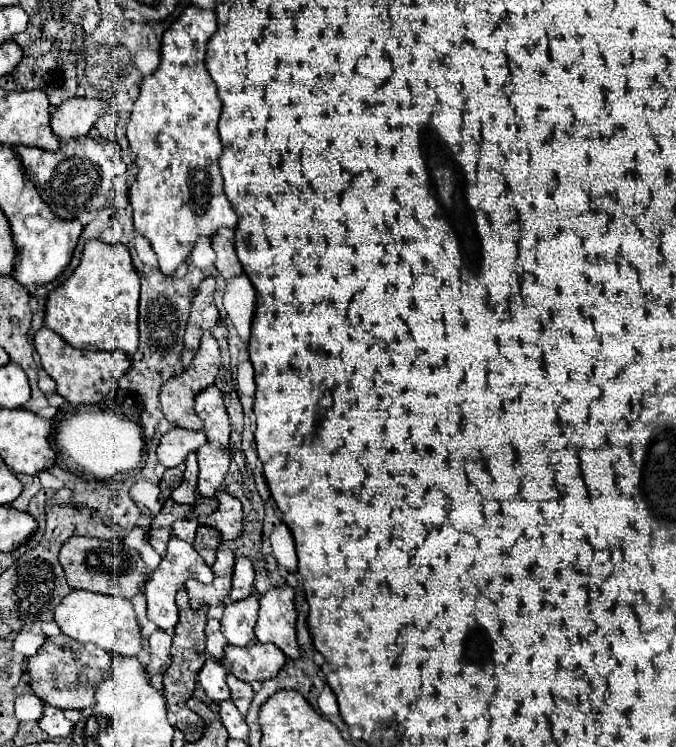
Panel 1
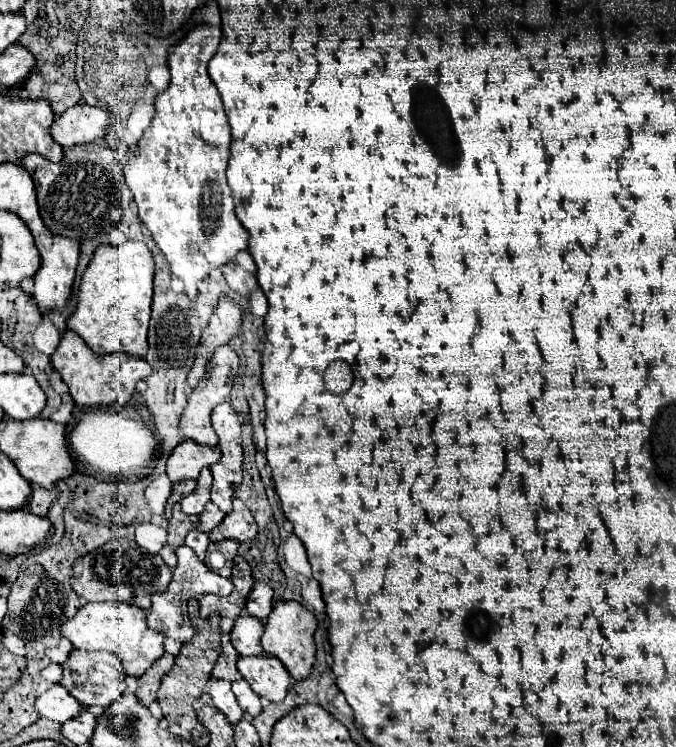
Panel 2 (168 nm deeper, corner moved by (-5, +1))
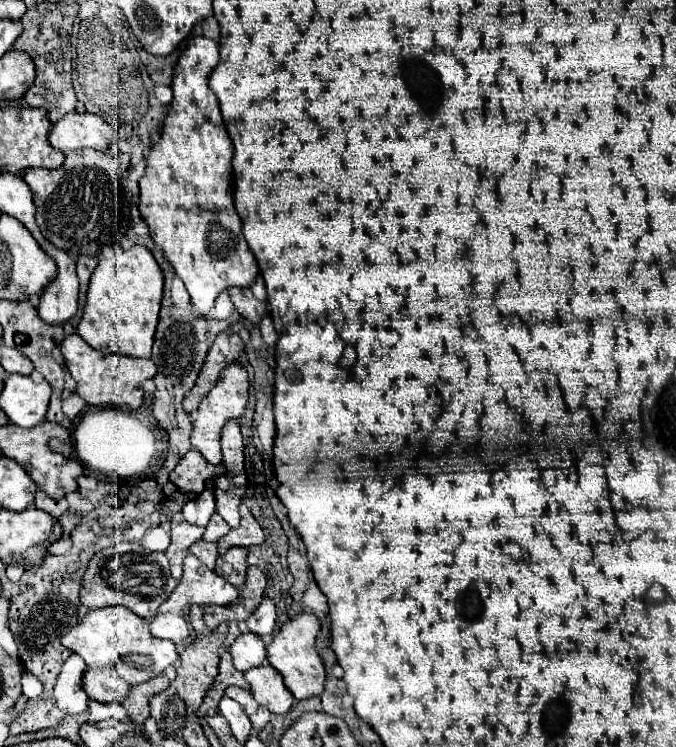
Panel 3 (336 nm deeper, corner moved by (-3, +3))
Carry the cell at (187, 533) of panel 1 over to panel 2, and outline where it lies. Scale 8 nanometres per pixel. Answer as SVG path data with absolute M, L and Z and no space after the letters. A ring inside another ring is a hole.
M190 531L190 535L186 537L186 545L188 545L190 549L194 549L194 553L200 557L200 561L204 561L204 557L206 557L208 543L210 543L210 539L208 539L208 535L202 533L202 531Z

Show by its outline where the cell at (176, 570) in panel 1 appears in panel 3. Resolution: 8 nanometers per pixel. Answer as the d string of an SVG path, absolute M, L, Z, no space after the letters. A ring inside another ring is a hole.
M192 553L184 559L184 573L182 579L178 581L176 589L172 591L172 595L168 597L168 601L164 601L160 605L160 609L156 611L156 617L152 617L150 621L150 631L154 637L162 637L162 639L170 639L176 645L190 645L194 641L194 629L188 627L188 609L190 605L198 603L198 605L228 605L238 597L238 589L230 583L226 583L220 575L216 575L212 569L208 569L206 565L200 565L198 557L194 557Z

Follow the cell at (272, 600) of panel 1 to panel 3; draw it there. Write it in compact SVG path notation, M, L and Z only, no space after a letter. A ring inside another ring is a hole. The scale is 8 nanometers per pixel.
M300 613L288 621L282 623L282 627L274 633L272 641L266 645L268 663L284 677L284 685L292 691L296 699L306 699L312 695L322 693L326 671L322 665L322 659L316 649L316 633L320 631L320 621L316 615Z

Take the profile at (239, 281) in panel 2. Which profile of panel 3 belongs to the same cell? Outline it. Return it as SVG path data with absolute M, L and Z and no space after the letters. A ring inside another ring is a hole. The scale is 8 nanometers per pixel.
M228 289L230 291L230 297L232 297L232 303L234 307L238 309L238 313L254 323L258 323L266 313L266 303L264 301L258 301L250 289Z

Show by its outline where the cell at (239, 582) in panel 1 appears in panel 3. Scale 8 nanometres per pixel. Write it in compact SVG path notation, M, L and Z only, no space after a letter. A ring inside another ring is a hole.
M264 597L260 605L254 609L254 613L246 619L246 625L256 635L272 635L276 627L276 605L270 597Z

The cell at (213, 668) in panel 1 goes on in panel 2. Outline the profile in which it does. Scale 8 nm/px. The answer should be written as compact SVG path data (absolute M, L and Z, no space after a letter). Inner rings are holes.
M210 679L208 693L210 693L214 705L226 715L226 719L230 721L230 725L236 725L238 721L242 721L244 711L238 707L238 701L234 699L234 693L230 689L230 681Z

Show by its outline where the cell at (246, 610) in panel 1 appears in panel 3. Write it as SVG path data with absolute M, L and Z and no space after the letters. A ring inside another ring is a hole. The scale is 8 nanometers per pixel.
M242 633L230 645L230 655L238 671L248 671L252 667L258 667L266 661L264 641L262 637L256 637L256 633Z

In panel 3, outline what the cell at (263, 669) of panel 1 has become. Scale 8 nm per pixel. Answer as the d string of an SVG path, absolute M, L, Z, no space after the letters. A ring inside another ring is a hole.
M268 663L258 665L256 669L250 669L248 673L244 673L244 677L250 685L254 699L260 705L264 705L266 709L278 715L284 715L290 711L294 697L292 693L288 693L288 689L284 689L284 681L280 681L280 673L276 673L272 665Z

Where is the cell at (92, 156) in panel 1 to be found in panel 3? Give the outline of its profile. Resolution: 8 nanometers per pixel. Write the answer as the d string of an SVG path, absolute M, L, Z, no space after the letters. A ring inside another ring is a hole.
M76 149L66 155L60 169L26 169L24 181L34 193L34 205L36 205L36 223L44 237L54 243L58 249L64 249L68 253L78 255L98 255L100 249L108 243L118 241L128 229L128 203L122 191L122 171L120 171L120 159L114 157L108 149L96 151L96 149Z

